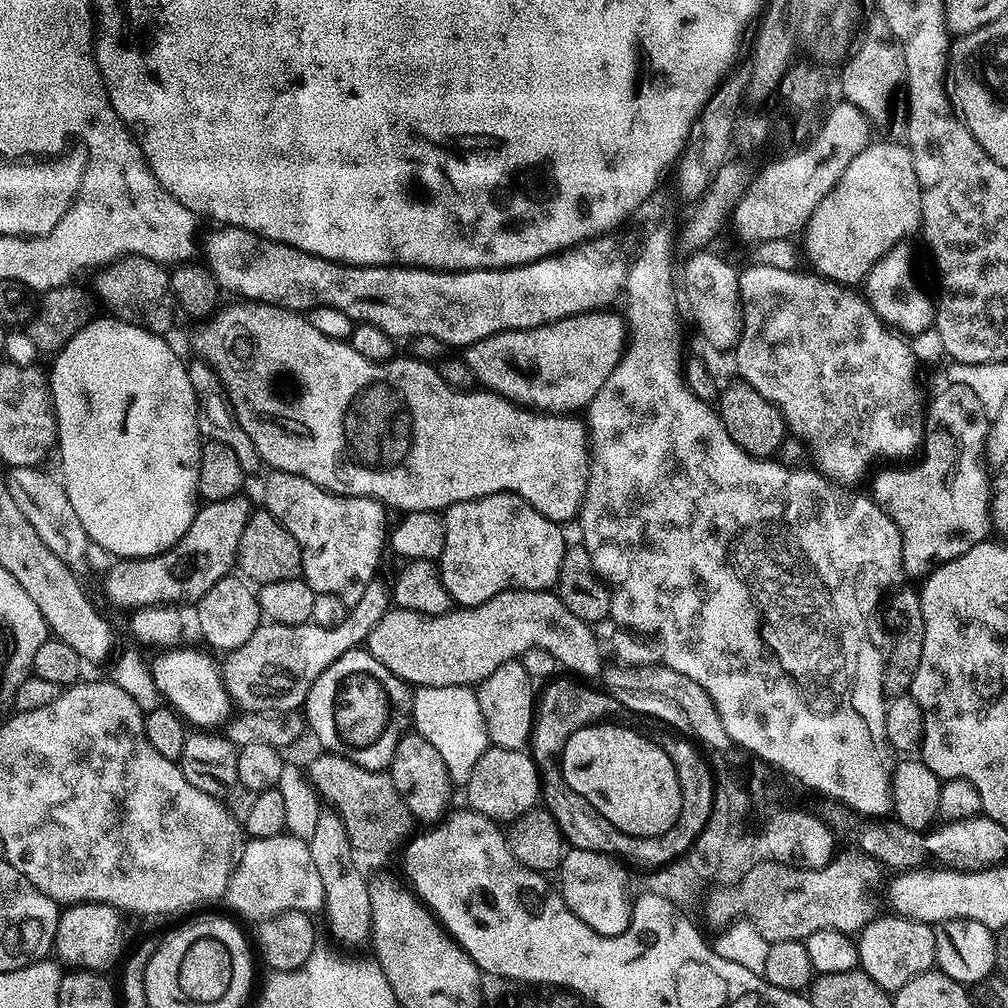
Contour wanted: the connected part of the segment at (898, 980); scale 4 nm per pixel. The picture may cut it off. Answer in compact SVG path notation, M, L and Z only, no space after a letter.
M881 914L860 929L856 949L860 955L859 967L867 976L874 978L874 982L878 982L885 992L894 994L906 986L910 978L933 971L936 963L936 934L933 925L912 920L909 916Z

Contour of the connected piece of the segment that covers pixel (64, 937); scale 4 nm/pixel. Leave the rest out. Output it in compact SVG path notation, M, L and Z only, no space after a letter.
M85 902L65 907L61 911L56 931L55 955L65 965L68 963L69 969L107 973L109 971L107 968L114 967L116 963L117 967L121 963L122 953L126 948L126 941L119 930L121 917L121 913L111 908L109 904Z

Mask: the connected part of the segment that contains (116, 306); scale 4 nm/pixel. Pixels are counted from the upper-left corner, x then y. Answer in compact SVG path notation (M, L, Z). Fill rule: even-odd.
M123 256L113 264L105 265L95 273L95 295L99 303L109 308L111 315L147 332L168 334L178 317L178 305L173 295L173 277L163 264L141 256Z

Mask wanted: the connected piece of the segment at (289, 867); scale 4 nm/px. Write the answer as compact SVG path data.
M287 834L249 839L238 853L228 883L227 900L237 917L245 916L253 922L268 920L283 912L319 913L324 906L322 878L318 878L314 858L310 858L307 839Z

